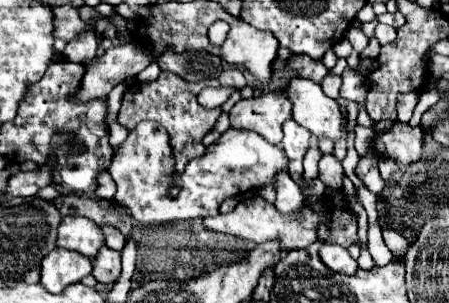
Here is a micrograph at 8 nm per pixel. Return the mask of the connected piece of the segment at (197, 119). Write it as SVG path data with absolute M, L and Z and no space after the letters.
M161 71L161 75L151 81L151 83L141 83L135 81L133 85L127 87L123 101L121 101L121 111L119 111L119 123L125 129L133 129L139 121L151 119L161 123L167 133L169 133L169 143L173 149L173 157L175 157L175 177L179 177L185 169L185 165L195 159L201 157L205 153L205 145L201 143L201 139L213 129L217 117L223 113L221 107L217 109L205 109L203 105L199 105L197 95L205 85L219 85L215 79L209 81L197 81L197 83L189 83L173 73L165 73Z

